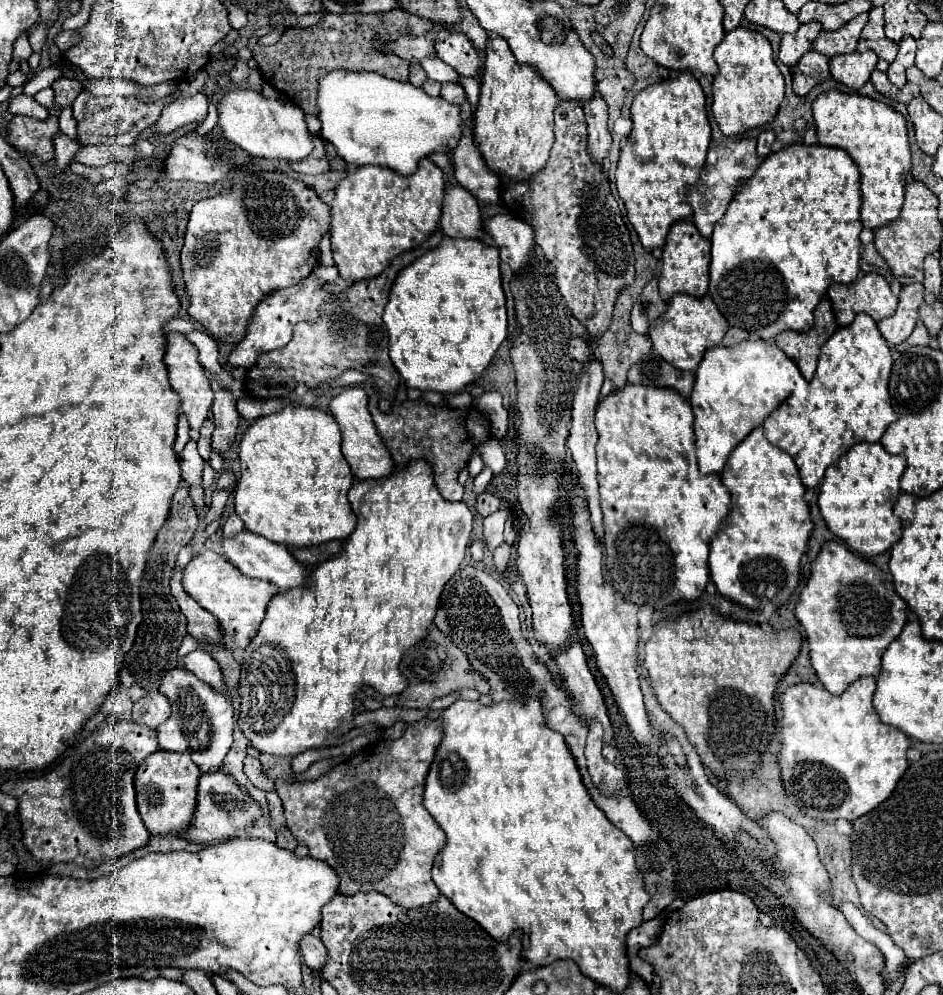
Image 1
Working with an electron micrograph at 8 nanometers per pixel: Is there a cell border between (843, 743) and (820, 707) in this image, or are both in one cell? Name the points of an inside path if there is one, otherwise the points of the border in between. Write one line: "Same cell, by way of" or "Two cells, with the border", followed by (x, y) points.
Same cell, by way of (837, 724)

